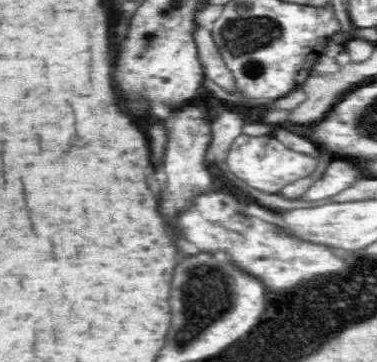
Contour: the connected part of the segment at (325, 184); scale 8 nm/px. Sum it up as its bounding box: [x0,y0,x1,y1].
[302,158,359,205]

